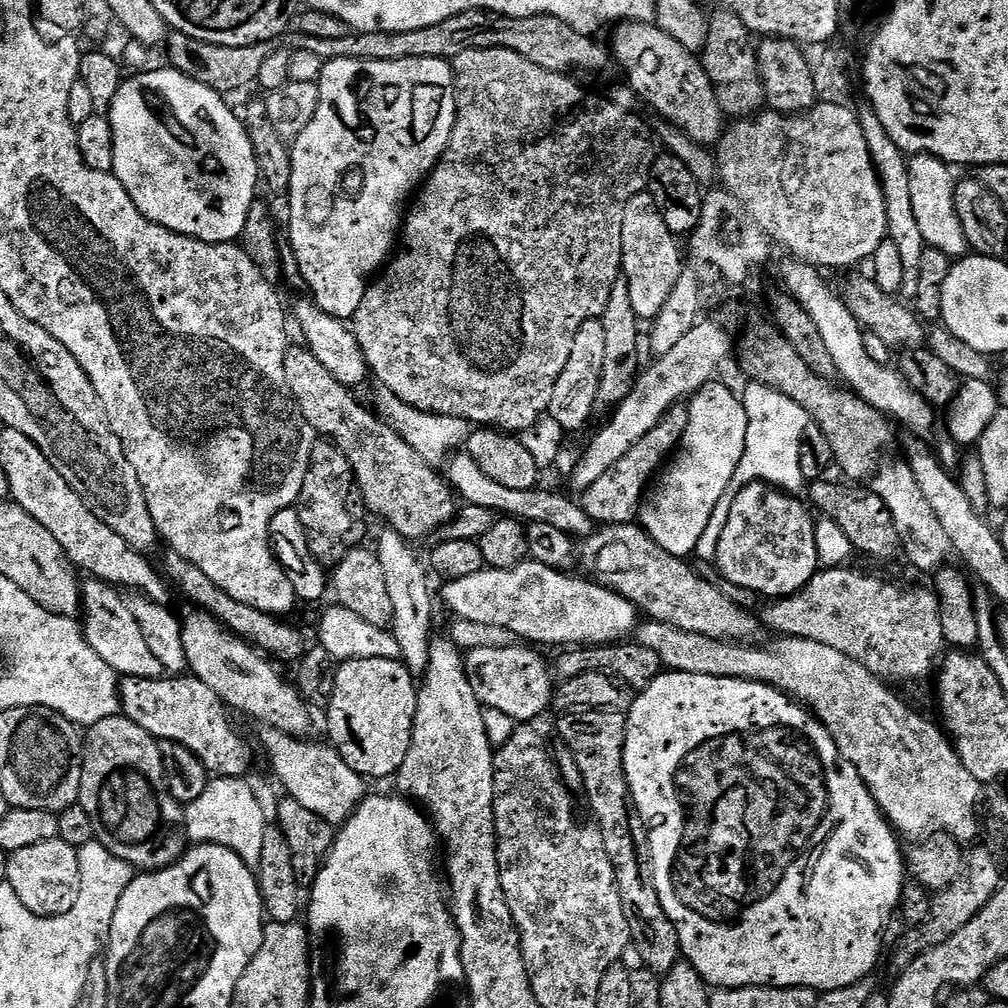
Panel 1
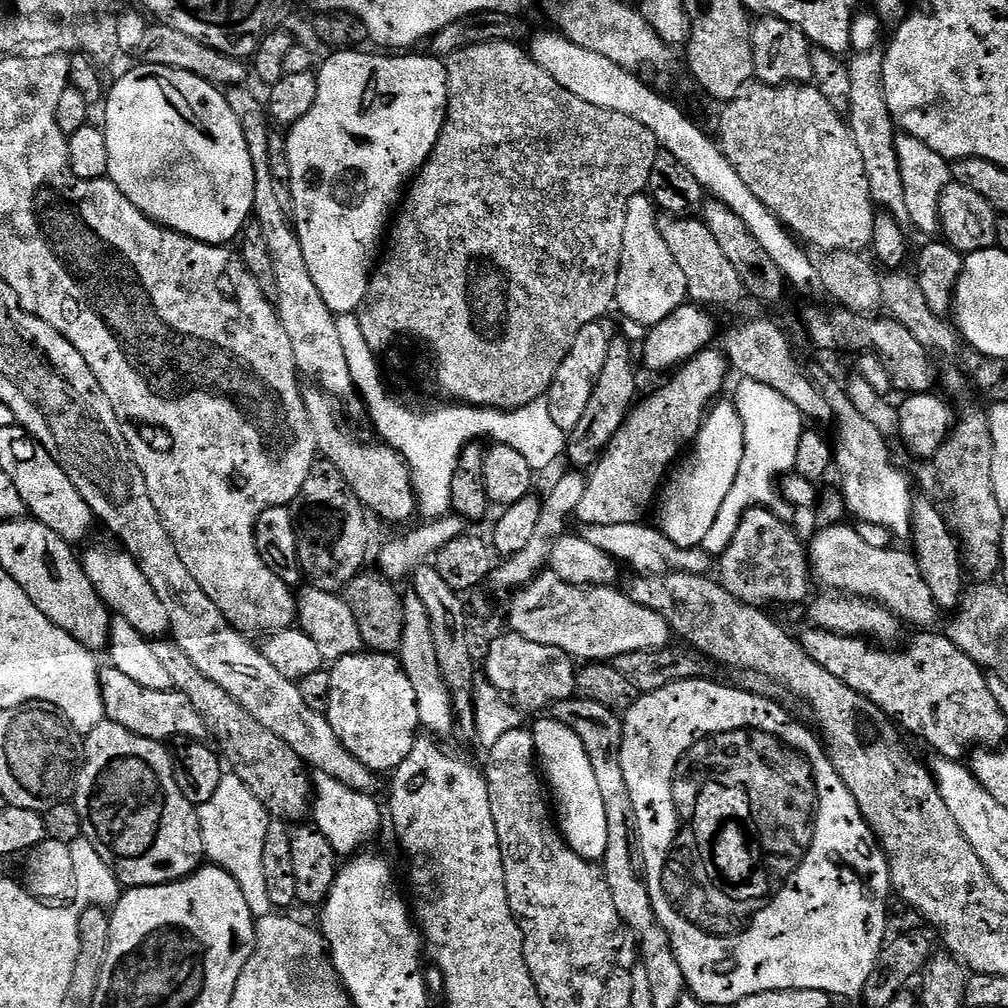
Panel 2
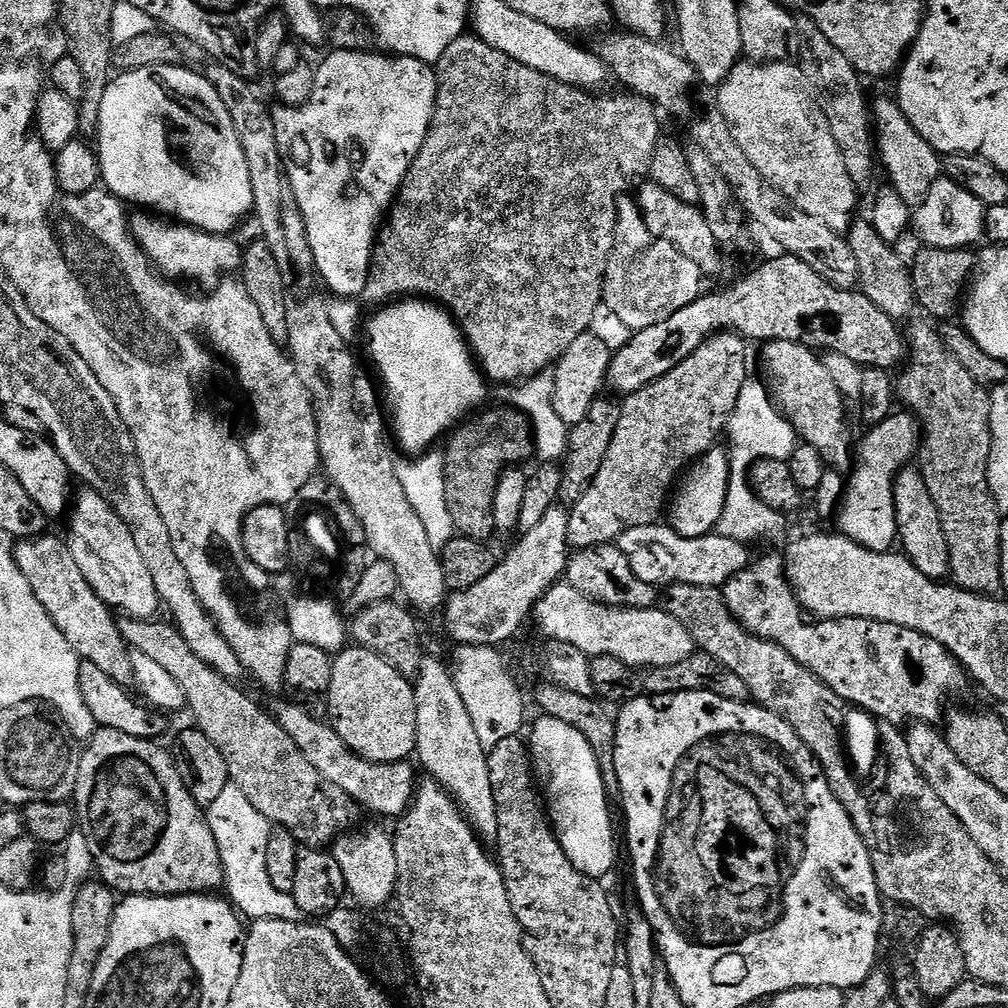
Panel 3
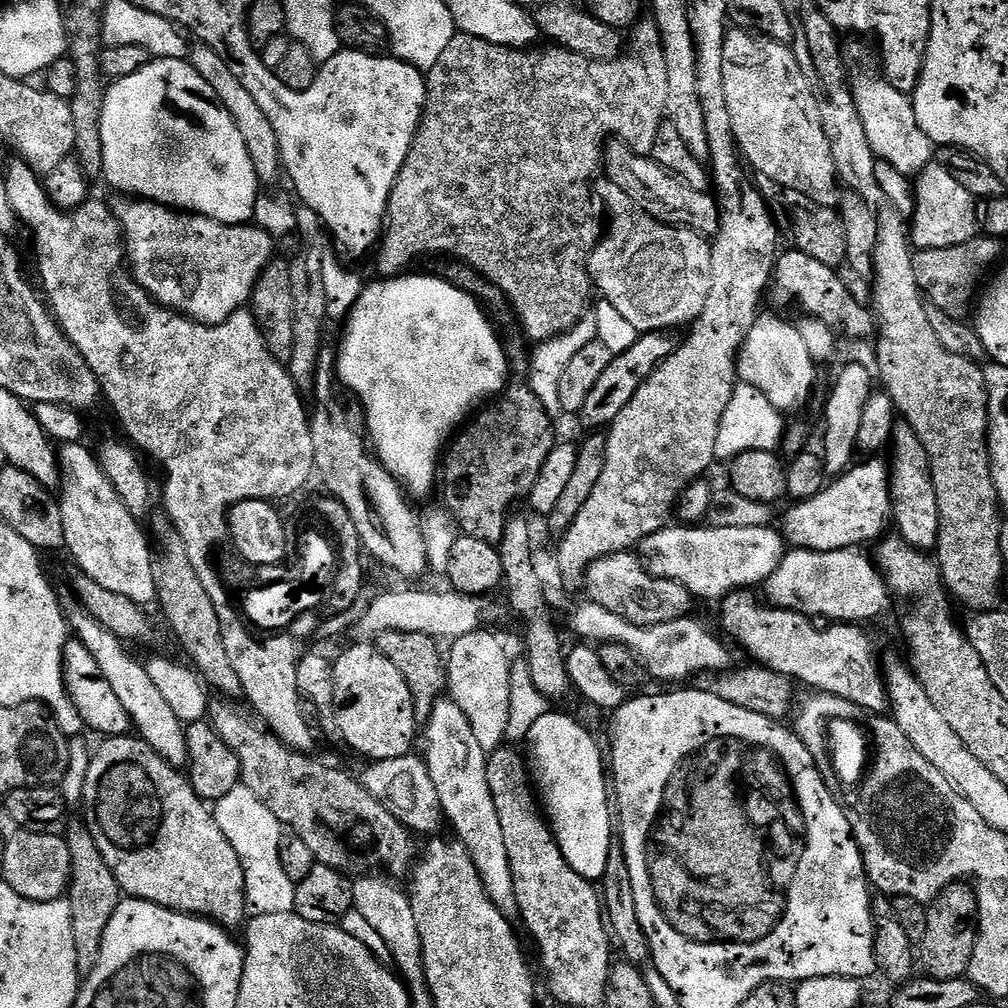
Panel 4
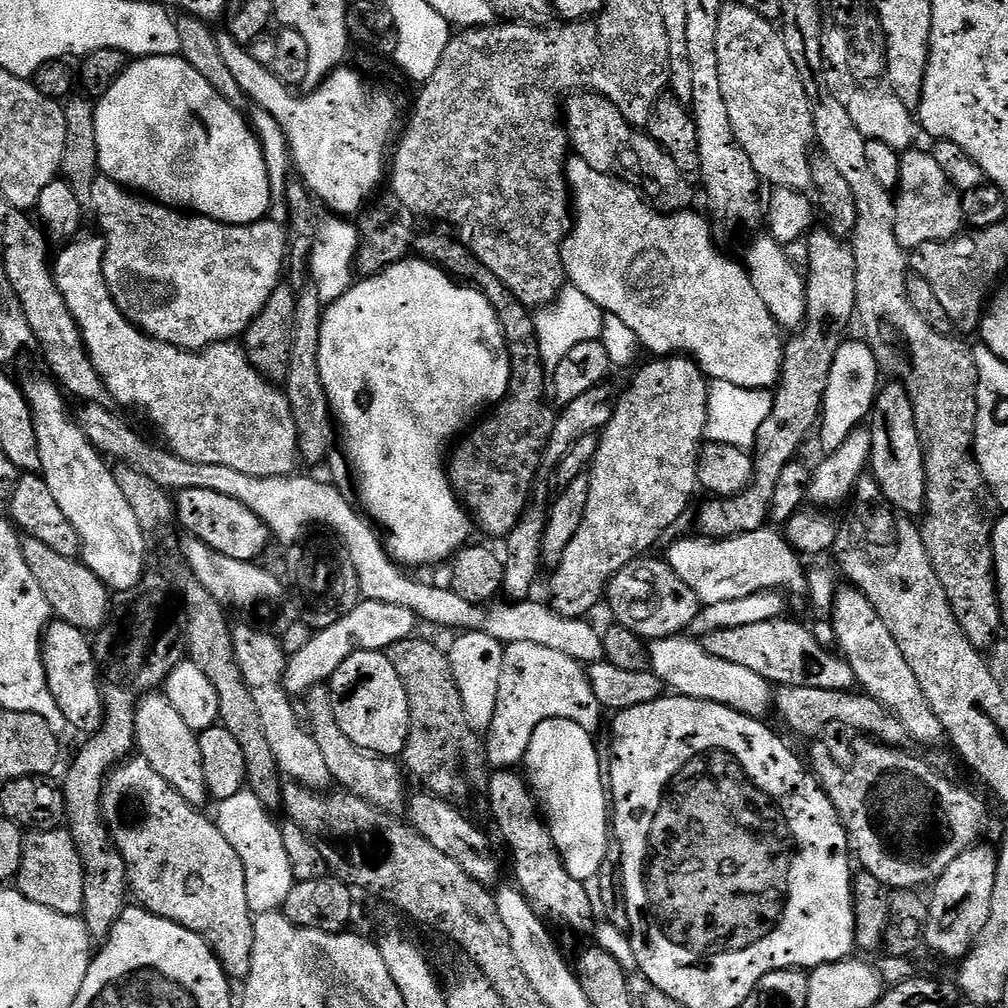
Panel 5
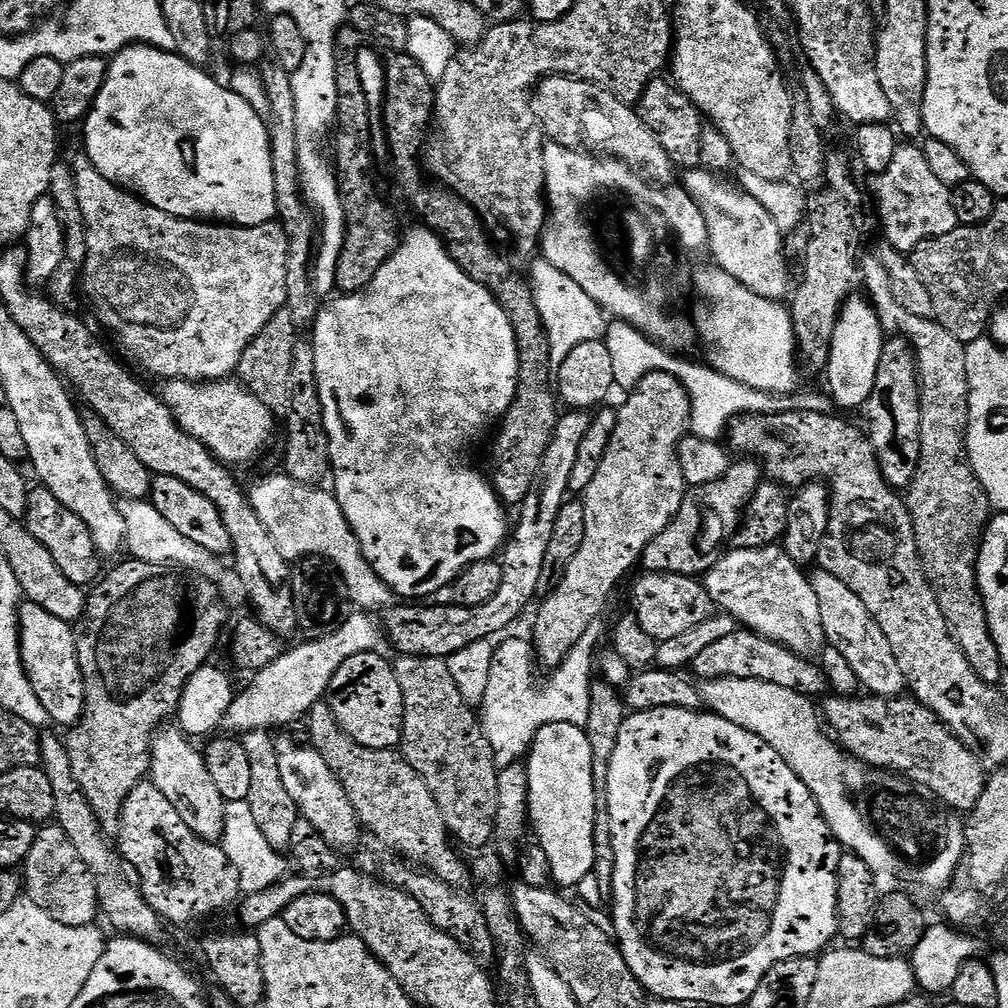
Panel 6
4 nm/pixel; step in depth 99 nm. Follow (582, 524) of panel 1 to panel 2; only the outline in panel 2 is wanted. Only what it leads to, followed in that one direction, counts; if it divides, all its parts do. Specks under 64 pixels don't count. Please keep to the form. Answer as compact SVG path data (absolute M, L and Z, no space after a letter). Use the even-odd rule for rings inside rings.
M648 522L639 524L623 524L622 526L594 526L585 524L582 528L582 534L586 542L593 546L598 546L598 550L606 550L621 565L633 568L633 573L662 574L663 572L689 572L690 574L705 575L709 571L708 567L713 567L713 557L704 551L703 547L699 548L679 548L666 538L659 527L648 525Z

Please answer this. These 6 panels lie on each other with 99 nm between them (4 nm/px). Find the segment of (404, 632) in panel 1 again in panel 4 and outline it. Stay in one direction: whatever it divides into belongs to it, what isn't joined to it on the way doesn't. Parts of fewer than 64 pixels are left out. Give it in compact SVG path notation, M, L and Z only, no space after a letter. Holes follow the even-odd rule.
M441 698L432 707L422 728L422 759L430 772L430 782L438 790L438 800L444 811L444 819L454 831L455 839L466 846L474 866L484 883L484 889L490 899L505 916L517 915L514 882L510 870L510 858L506 854L506 840L502 838L502 825L498 823L498 810L494 807L494 798L490 794L488 781L489 753L482 750L466 722L466 714L450 698Z

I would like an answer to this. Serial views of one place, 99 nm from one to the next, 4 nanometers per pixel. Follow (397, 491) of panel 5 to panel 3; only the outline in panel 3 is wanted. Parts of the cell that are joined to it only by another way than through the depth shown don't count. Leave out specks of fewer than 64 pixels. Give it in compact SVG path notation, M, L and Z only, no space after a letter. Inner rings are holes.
M405 298L373 312L376 313L373 314L372 321L369 324L367 321L366 324L368 352L372 355L372 364L376 367L375 375L378 380L380 375L379 383L382 385L387 411L390 413L390 428L394 433L395 443L412 452L408 454L423 454L435 445L432 443L439 436L447 437L461 421L471 417L481 407L479 404L487 398L489 385L484 373L480 371L480 365L473 357L472 349L465 341L459 324L443 307L424 298Z

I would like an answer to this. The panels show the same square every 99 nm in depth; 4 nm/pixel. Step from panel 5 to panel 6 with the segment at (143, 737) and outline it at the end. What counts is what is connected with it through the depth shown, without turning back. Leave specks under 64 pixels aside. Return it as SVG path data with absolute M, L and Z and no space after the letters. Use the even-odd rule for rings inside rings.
M161 727L152 746L151 783L156 784L158 790L162 790L162 794L166 794L166 798L170 798L170 804L174 806L174 810L178 810L182 822L186 822L186 826L190 826L190 830L194 830L194 834L198 834L203 840L219 841L223 837L226 826L227 806L222 798L222 793L218 791L215 782L210 778L210 770L206 770L203 751L199 747L195 748L192 745L195 743L185 736L179 727L168 727Z

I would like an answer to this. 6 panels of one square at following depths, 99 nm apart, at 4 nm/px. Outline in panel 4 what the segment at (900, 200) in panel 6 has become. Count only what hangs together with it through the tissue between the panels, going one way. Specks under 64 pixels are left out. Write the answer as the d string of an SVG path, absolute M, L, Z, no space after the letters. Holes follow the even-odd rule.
M927 164L915 177L916 209L910 217L910 240L917 249L949 248L965 244L977 235L975 196L954 179L954 174L939 164Z

